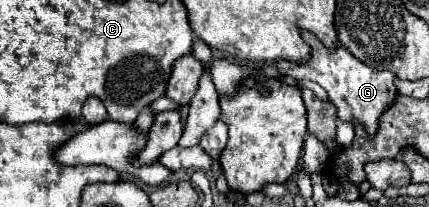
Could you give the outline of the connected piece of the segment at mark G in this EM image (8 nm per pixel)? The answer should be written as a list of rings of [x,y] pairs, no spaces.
[[[301,31],[301,35],[303,35],[303,39],[307,43],[311,43],[311,59],[307,63],[303,63],[303,65],[291,63],[291,61],[279,61],[277,63],[279,71],[283,71],[285,77],[291,77],[291,79],[311,79],[311,81],[319,83],[329,93],[331,103],[337,107],[337,115],[343,121],[357,119],[357,121],[361,121],[365,125],[365,129],[369,131],[369,135],[373,135],[377,131],[377,125],[379,125],[379,115],[397,97],[397,89],[393,85],[395,73],[375,71],[375,69],[363,65],[343,45],[337,45],[335,49],[327,49],[309,31]]]

